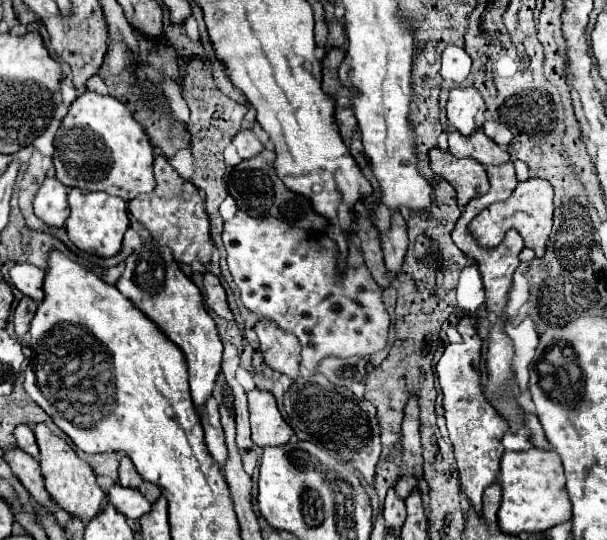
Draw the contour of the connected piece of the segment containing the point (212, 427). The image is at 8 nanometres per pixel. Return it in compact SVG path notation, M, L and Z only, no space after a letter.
M217 398L209 400L209 408L205 408L205 420L201 422L205 430L205 444L207 444L211 458L219 464L219 468L225 468L229 454L225 446L225 434L219 424L219 416L217 416Z

